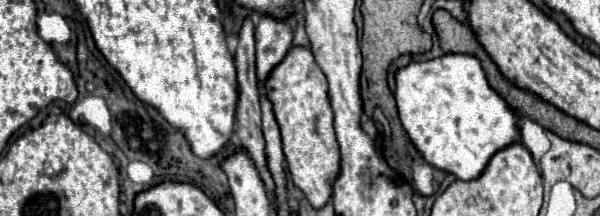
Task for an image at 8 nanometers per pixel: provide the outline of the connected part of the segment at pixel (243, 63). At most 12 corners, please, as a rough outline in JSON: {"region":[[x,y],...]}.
{"region":[[245,17],[235,51],[239,81],[237,135],[269,195],[261,135],[255,25]]}

